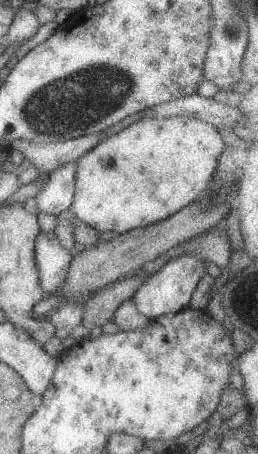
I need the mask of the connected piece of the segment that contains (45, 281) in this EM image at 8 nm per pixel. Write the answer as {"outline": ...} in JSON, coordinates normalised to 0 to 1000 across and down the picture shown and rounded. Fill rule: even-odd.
{"outline":[[[151,509],[132,546],[132,570],[151,597],[159,630],[178,650],[217,648],[260,612],[283,568],[209,511]]]}

